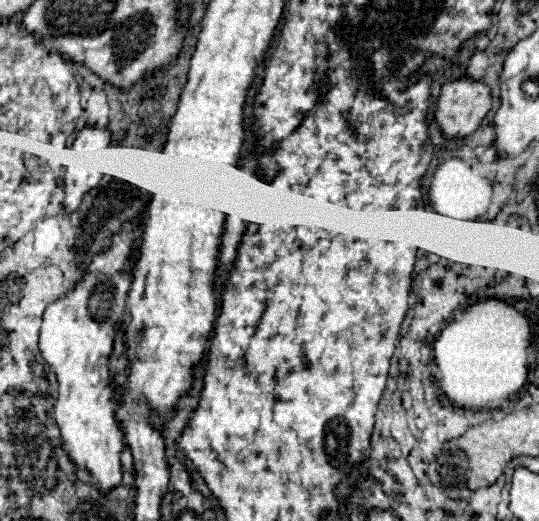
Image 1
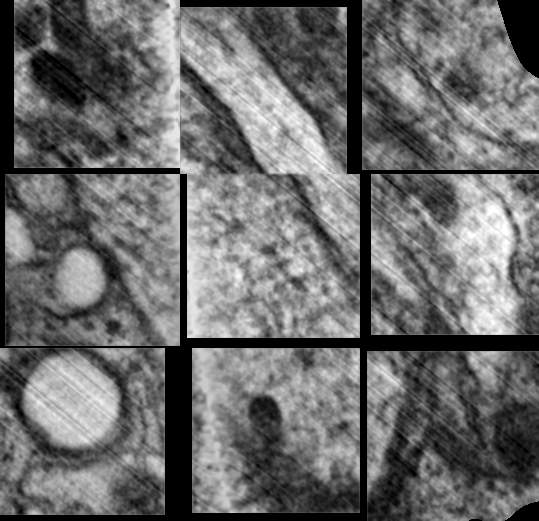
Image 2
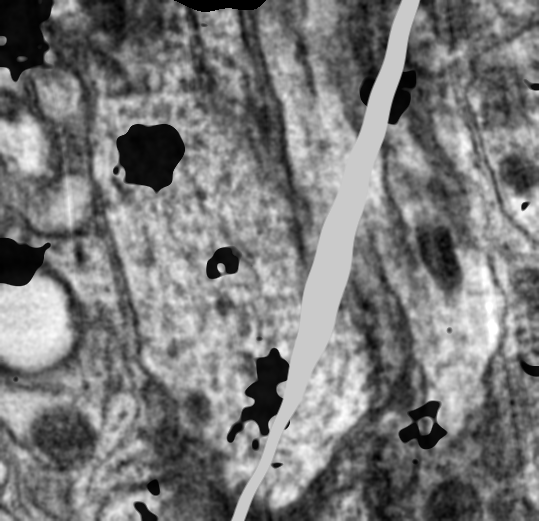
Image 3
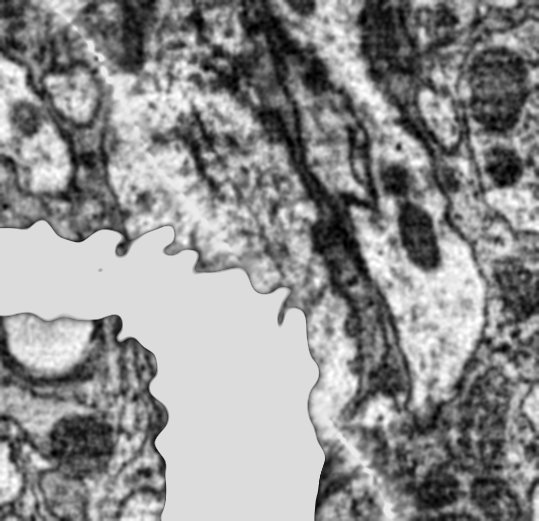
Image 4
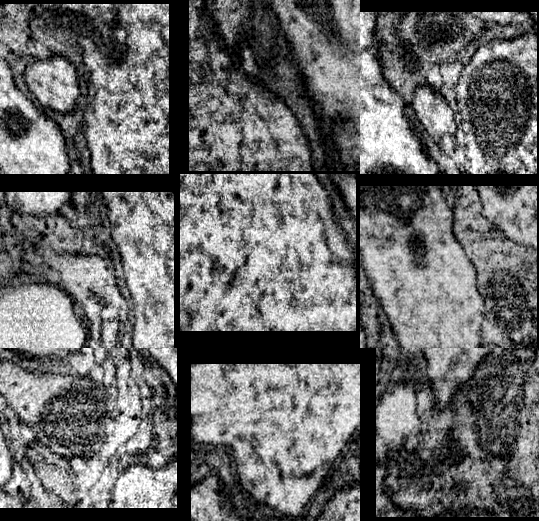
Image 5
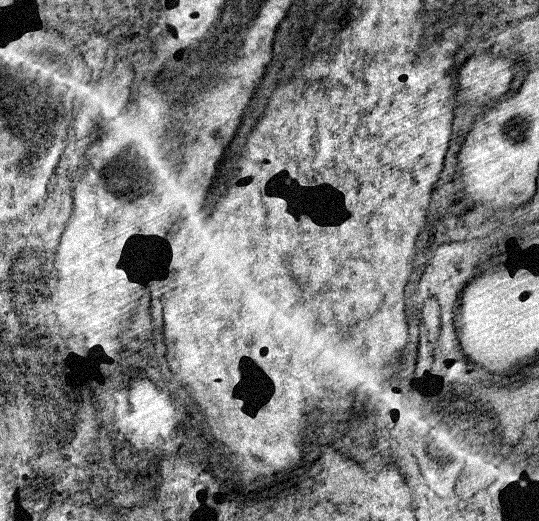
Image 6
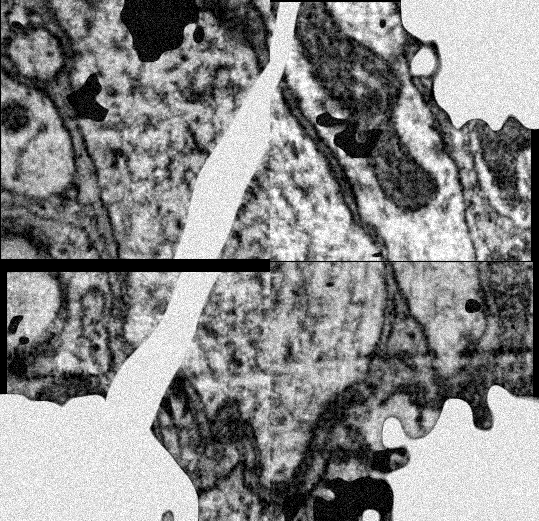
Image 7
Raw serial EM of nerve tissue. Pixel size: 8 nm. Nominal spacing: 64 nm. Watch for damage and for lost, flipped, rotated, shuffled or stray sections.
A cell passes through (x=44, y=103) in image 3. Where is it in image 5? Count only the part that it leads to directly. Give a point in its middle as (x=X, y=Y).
(x=54, y=81)

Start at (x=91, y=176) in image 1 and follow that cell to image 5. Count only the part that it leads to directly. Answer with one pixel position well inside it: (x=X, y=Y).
(x=435, y=113)

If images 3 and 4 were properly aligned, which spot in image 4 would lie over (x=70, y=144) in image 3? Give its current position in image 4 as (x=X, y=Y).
(x=85, y=153)

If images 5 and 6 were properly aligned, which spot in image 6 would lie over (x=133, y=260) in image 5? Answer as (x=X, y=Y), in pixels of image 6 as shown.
(x=406, y=248)

